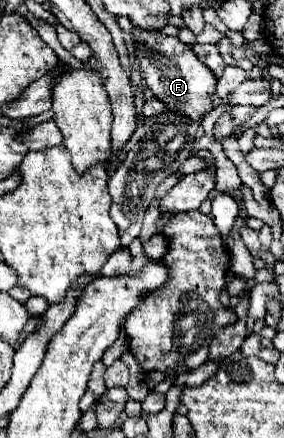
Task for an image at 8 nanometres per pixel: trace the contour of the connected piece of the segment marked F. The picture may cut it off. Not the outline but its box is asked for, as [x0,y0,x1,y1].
[134,31,216,121]

